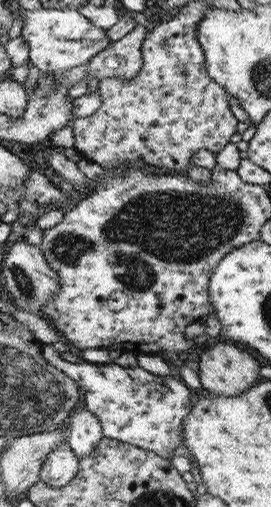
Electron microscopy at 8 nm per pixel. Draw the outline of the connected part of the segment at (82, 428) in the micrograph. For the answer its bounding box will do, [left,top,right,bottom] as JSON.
[68,408,103,459]

